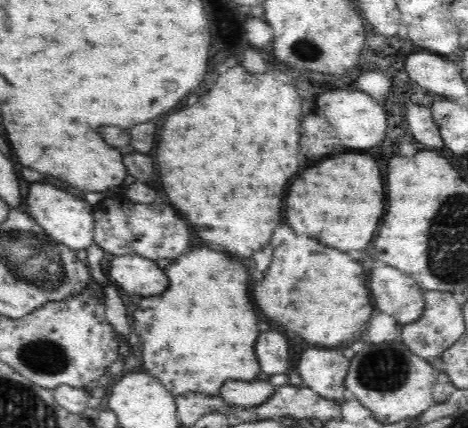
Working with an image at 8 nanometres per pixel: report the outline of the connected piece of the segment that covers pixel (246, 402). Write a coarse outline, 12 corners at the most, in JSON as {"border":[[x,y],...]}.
{"border":[[227,381],[228,405],[259,407],[275,393],[267,381]]}

